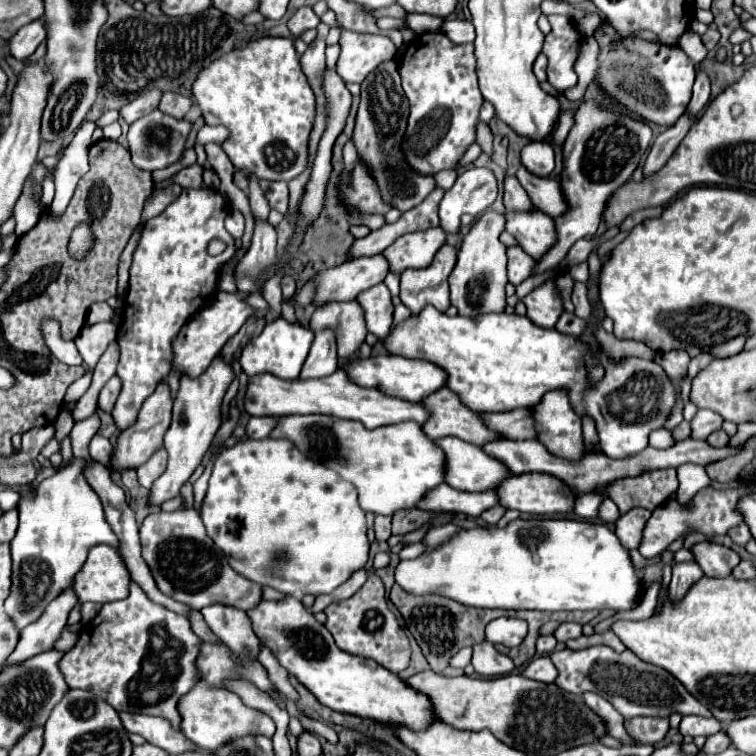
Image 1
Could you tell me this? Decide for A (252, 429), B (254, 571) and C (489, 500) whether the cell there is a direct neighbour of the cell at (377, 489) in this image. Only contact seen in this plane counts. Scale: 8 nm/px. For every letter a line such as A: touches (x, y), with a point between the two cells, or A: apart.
A: touches (273, 427)
B: touches (325, 466)
C: touches (427, 491)

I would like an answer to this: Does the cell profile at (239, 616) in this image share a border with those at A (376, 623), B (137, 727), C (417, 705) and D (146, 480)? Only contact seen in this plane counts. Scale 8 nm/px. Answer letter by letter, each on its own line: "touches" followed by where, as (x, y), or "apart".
A: apart
B: apart
C: touches (251, 628)
D: apart

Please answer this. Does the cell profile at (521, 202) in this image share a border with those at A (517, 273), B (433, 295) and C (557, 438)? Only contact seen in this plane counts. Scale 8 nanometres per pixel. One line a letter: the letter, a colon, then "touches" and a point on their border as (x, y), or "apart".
A: apart
B: apart
C: apart

